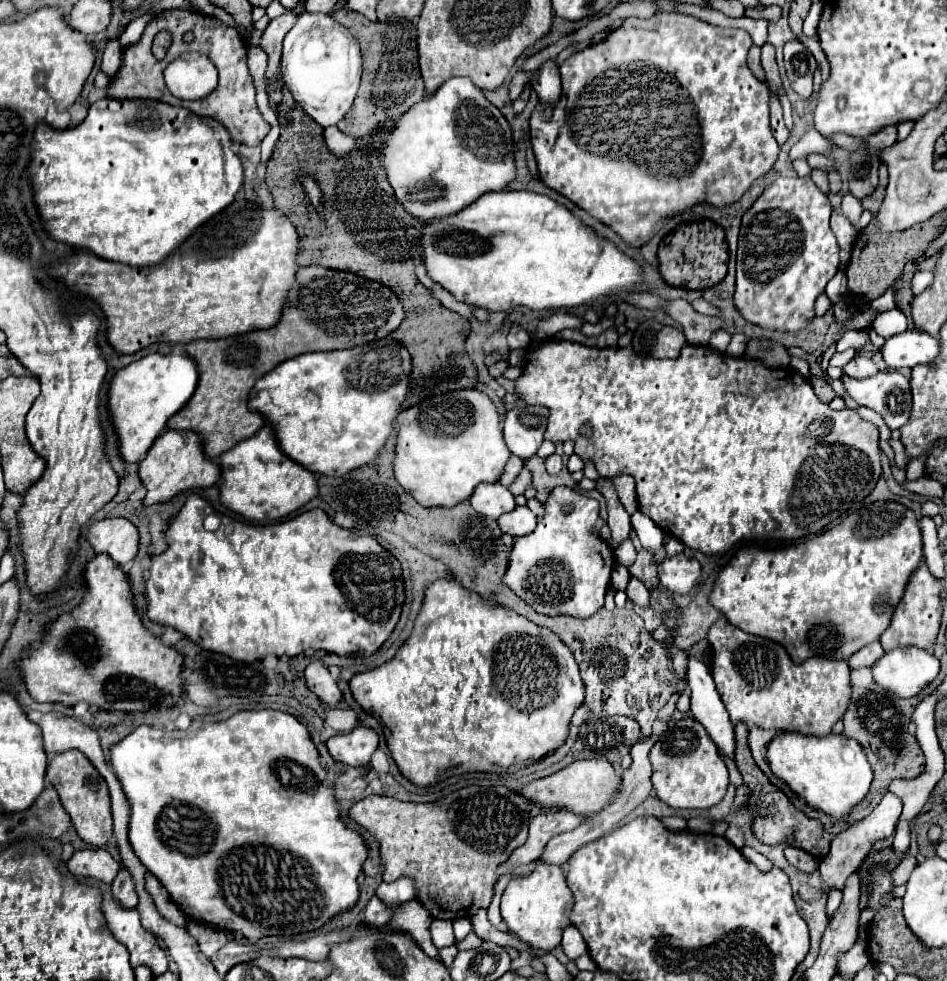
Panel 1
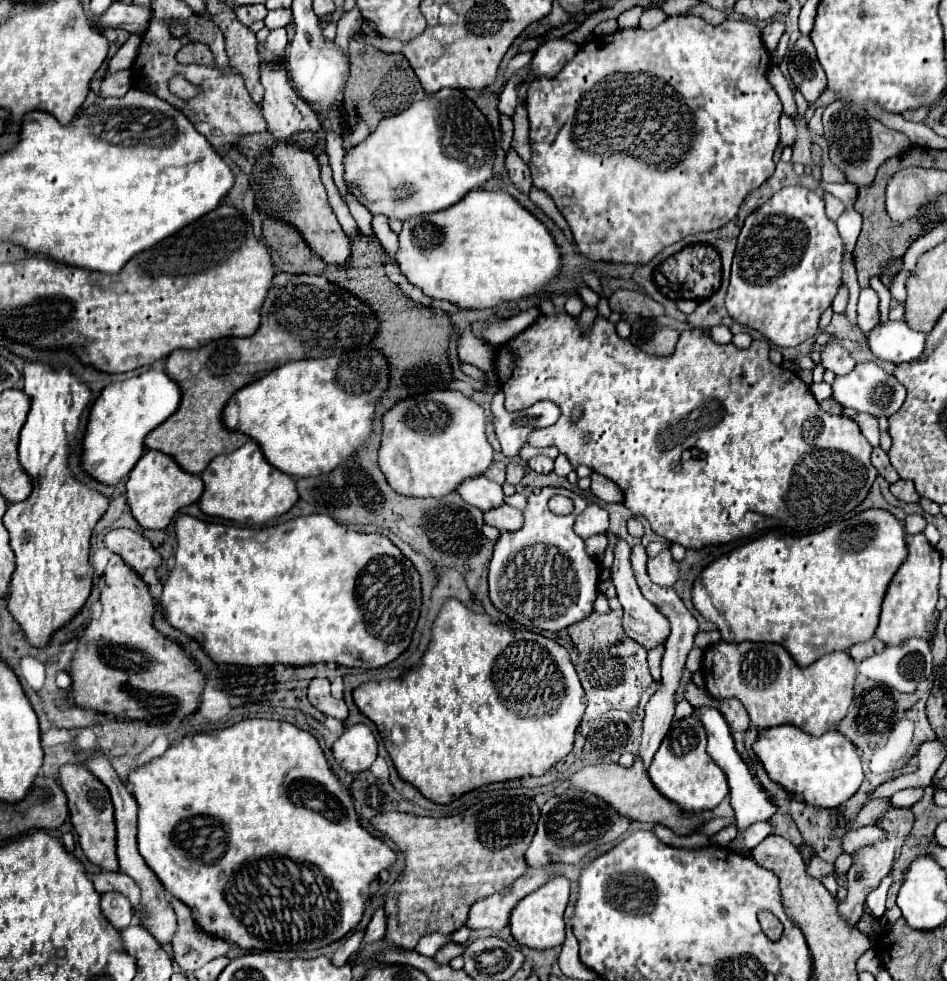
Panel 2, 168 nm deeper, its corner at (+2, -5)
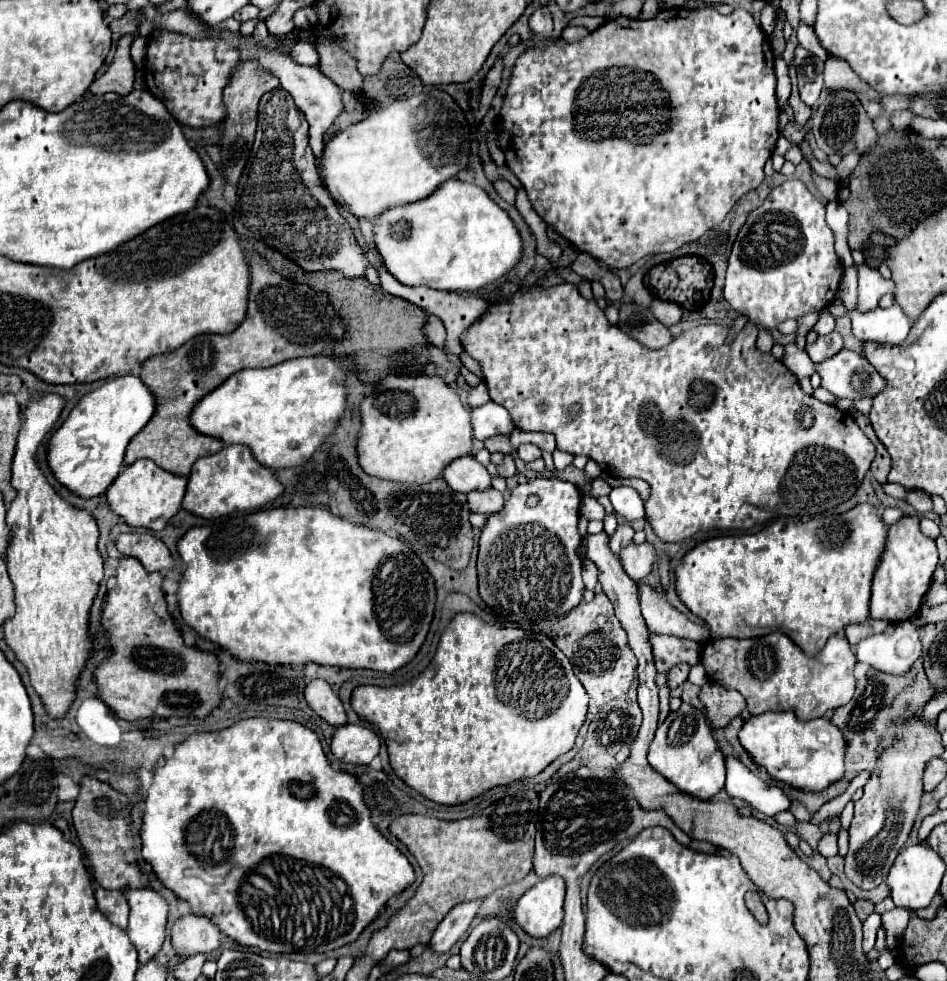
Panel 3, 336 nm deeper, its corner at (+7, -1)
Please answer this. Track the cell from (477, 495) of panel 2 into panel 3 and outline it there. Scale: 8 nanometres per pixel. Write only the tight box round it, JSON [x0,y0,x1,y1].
[442,456,492,494]

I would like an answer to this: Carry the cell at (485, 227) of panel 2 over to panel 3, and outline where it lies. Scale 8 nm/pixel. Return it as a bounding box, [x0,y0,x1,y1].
[374,178,522,292]

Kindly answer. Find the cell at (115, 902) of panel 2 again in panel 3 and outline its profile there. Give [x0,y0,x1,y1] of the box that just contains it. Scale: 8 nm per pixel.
[96,888,128,928]

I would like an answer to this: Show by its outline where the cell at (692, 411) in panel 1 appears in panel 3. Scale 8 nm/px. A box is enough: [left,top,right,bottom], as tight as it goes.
[462,284,874,542]

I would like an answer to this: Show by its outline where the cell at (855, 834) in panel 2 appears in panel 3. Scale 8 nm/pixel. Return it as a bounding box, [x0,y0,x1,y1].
[818,834,838,858]

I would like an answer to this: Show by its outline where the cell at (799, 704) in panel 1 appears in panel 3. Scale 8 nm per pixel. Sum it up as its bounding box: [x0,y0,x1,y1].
[702,632,856,720]

